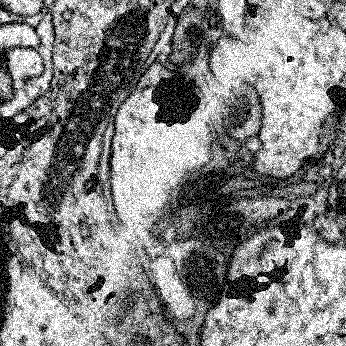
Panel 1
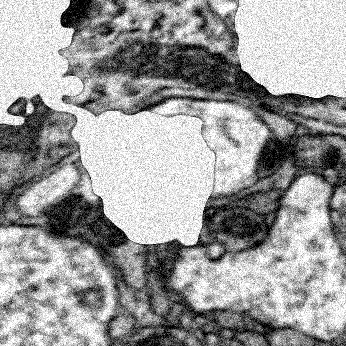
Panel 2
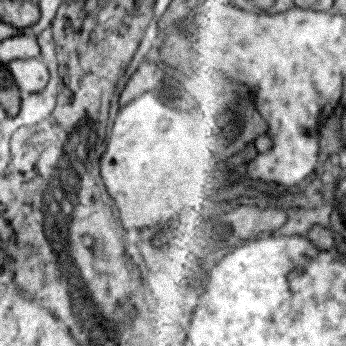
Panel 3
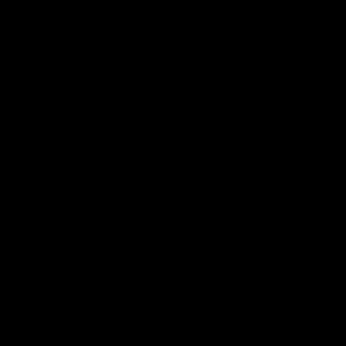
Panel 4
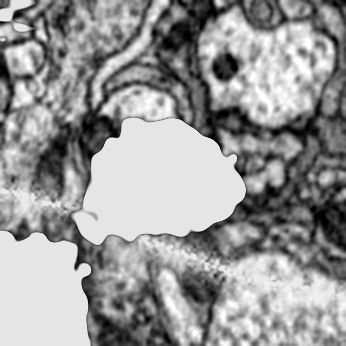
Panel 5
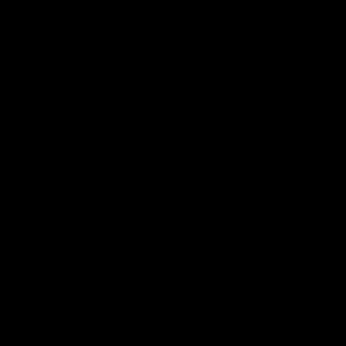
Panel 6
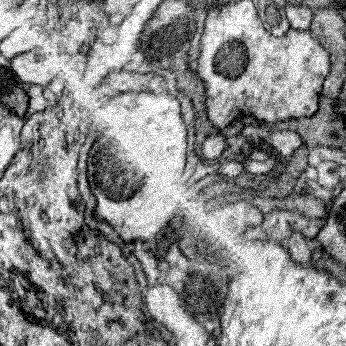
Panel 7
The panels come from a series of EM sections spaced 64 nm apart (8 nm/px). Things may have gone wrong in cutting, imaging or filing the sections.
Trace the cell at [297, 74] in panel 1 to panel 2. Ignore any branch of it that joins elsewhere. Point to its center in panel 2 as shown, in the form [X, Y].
[301, 276]

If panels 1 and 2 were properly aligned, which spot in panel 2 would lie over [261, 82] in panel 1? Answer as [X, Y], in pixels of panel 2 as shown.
[279, 244]

